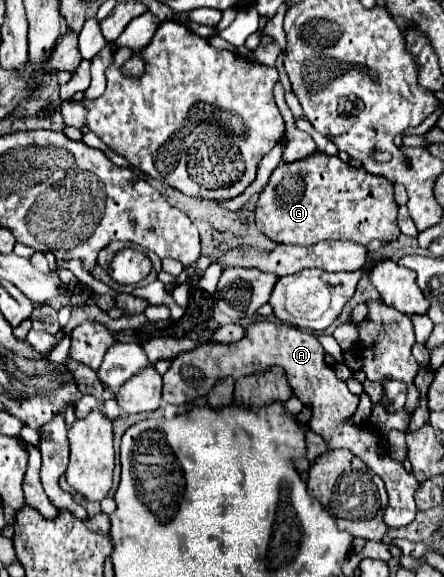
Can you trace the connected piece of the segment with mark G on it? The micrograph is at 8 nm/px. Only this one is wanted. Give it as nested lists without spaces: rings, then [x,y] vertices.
[[[314,152],[306,160],[282,162],[262,188],[254,218],[260,232],[270,240],[296,246],[312,246],[322,240],[354,240],[362,246],[372,240],[392,242],[400,236],[396,224],[398,204],[386,178],[354,168],[338,156]]]

